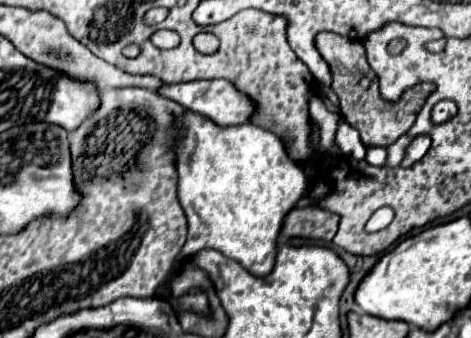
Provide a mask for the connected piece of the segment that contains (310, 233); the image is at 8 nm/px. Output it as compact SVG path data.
M318 207L306 209L292 209L286 215L282 225L282 235L290 237L308 237L308 239L322 239L332 241L340 225L340 217L330 211L322 211Z

